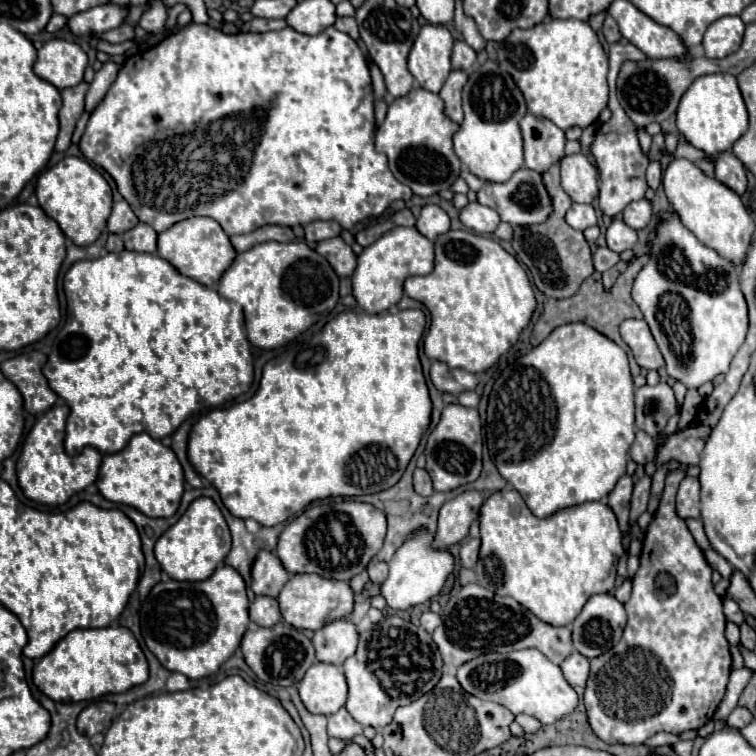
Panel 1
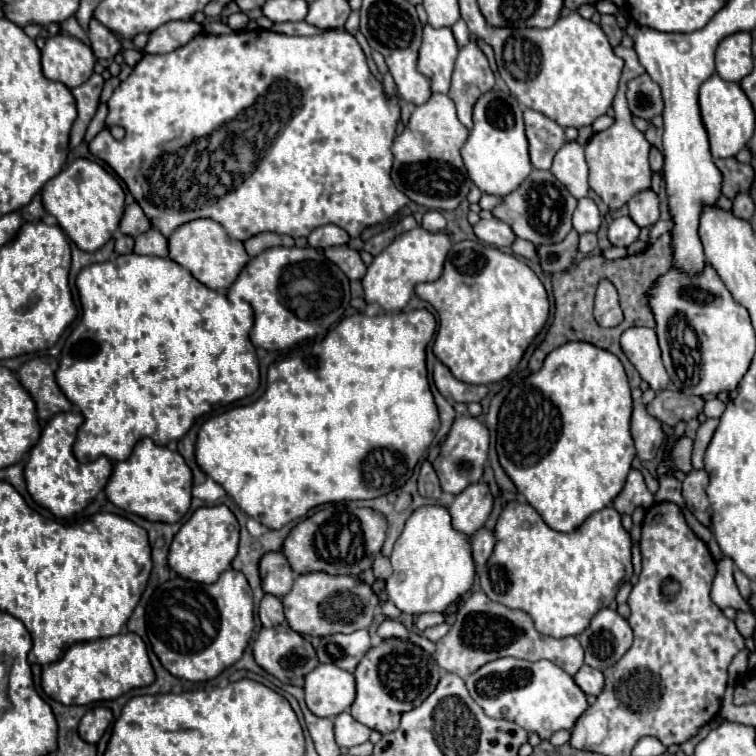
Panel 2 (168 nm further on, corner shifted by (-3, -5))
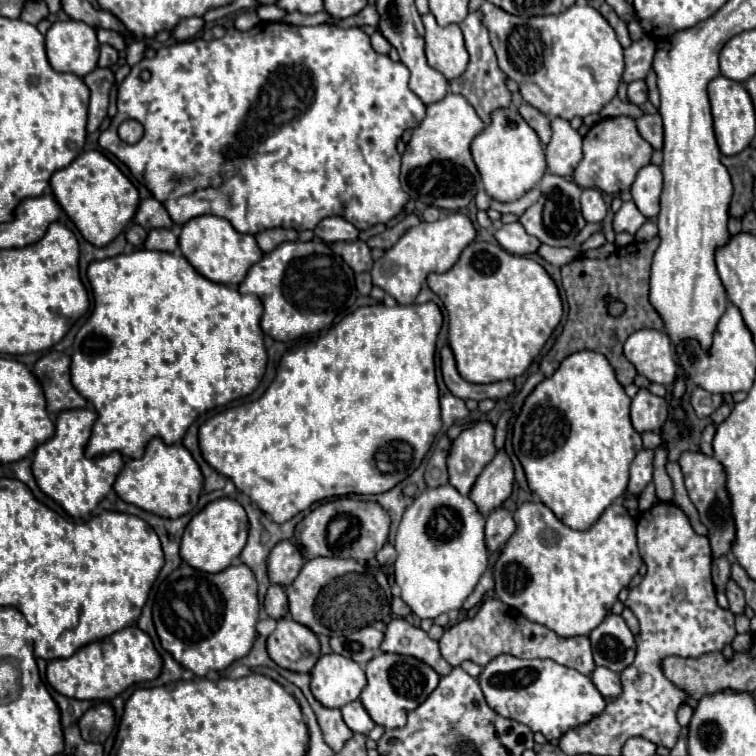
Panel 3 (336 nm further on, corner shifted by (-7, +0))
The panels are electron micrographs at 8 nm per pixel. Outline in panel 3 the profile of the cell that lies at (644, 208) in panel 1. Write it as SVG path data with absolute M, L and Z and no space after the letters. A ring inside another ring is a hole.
M648 163L638 171L632 183L632 199L640 209L640 213L648 219L656 219L656 215L660 213L660 189L662 189L660 167Z

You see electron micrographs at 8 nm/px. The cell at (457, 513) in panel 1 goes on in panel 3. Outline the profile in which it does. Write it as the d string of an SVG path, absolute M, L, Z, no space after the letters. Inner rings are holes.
M500 449L496 457L484 467L476 485L472 487L470 499L478 505L480 513L488 515L492 509L500 507L512 493L514 465L510 457Z

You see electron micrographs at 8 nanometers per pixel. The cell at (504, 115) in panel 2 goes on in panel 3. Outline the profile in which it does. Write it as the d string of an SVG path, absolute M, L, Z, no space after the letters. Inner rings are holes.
M516 107L492 113L492 123L472 141L472 155L486 193L500 203L510 203L526 195L546 171L544 147L536 137L536 131L520 117Z

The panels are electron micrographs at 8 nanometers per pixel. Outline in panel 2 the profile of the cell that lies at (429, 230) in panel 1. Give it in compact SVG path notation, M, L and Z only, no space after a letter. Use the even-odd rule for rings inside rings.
M430 210L422 218L422 228L428 232L444 232L446 230L446 220L438 210Z

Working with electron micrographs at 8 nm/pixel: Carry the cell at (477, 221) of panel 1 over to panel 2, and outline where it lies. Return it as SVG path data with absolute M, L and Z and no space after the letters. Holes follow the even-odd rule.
M496 218L480 220L478 224L474 224L474 234L484 244L490 244L490 246L496 246L496 248L506 248L514 240L512 228L508 224L504 224L502 220L496 220Z

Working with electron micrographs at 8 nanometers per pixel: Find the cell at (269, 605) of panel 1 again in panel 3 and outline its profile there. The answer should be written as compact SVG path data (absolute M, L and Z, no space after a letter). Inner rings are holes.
M282 585L268 587L266 599L264 599L264 609L272 619L282 619L288 615L288 599L286 599Z

